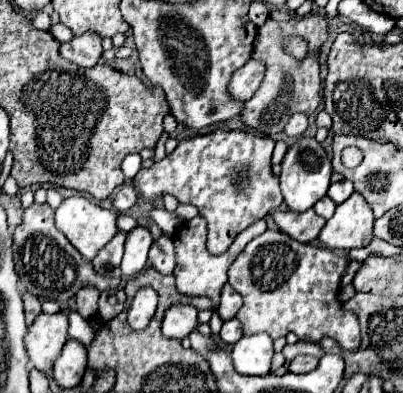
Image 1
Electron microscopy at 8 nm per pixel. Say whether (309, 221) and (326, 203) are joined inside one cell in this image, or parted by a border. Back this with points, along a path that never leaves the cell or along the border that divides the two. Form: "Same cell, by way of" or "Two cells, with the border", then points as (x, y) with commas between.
Two cells, with the border (312, 209), (315, 210), (315, 212), (319, 216), (325, 218), (326, 221)

